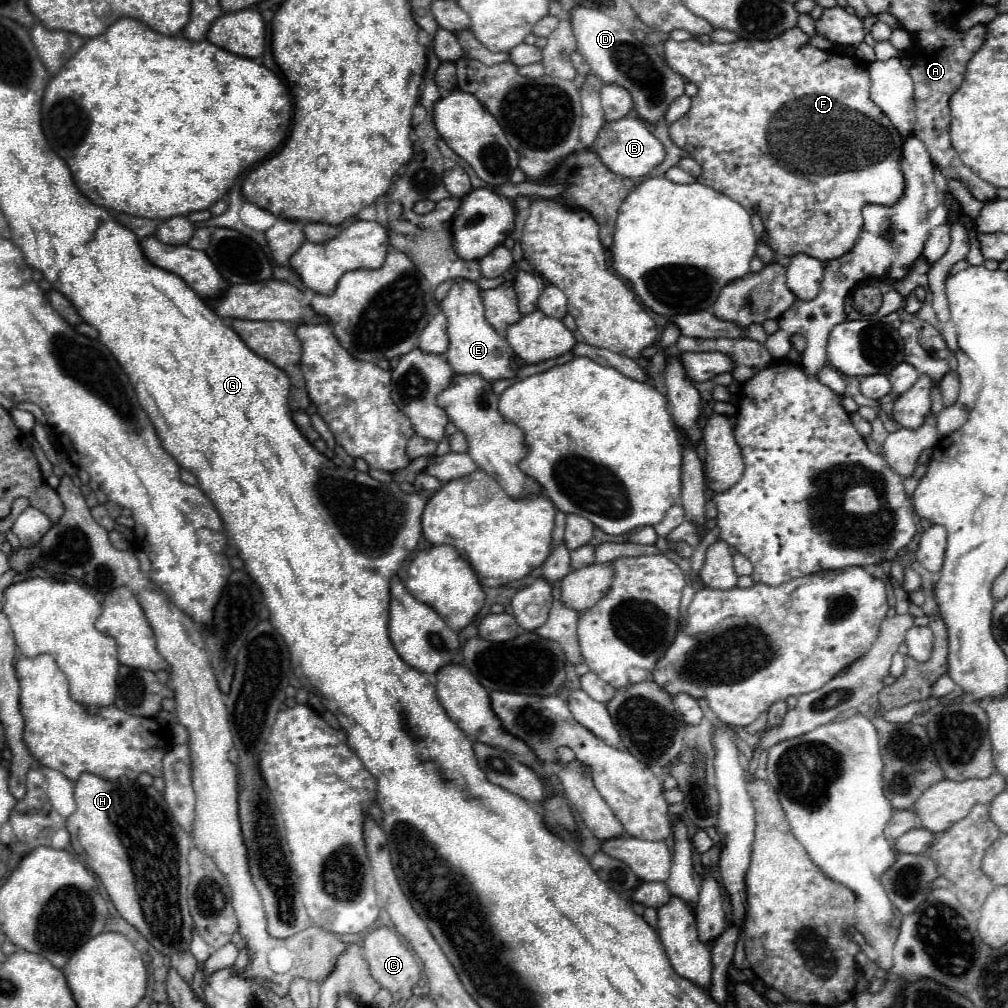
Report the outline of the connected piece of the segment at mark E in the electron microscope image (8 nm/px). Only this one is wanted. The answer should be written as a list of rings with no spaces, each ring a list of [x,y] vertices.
[[[455,281],[449,295],[441,301],[441,311],[449,321],[449,349],[445,353],[449,365],[459,375],[479,375],[487,381],[513,379],[517,373],[511,369],[513,351],[507,339],[497,333],[483,315],[483,301],[473,281]]]

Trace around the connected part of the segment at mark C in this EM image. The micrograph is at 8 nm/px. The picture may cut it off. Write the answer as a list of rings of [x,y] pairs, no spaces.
[[[375,927],[365,935],[363,949],[365,949],[365,959],[369,961],[371,975],[375,977],[375,981],[383,989],[391,991],[395,1001],[409,999],[411,989],[417,985],[417,981],[421,977],[421,965],[415,959],[415,955],[409,951],[407,943],[403,943],[403,937],[397,931],[393,931],[391,927]]]

